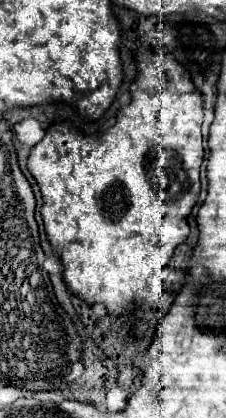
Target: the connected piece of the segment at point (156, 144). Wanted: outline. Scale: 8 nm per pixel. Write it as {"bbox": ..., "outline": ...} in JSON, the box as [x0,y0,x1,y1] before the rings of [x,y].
{"bbox":[28,48,204,314],"outline":[[[140,48],[138,50],[138,72],[144,76],[144,80],[134,80],[130,86],[130,104],[120,108],[116,114],[116,124],[110,126],[106,132],[96,134],[96,136],[84,136],[74,124],[70,122],[56,122],[46,130],[46,136],[32,148],[30,158],[28,158],[28,170],[30,174],[36,178],[40,192],[42,192],[42,220],[44,220],[44,228],[50,240],[50,246],[54,250],[56,256],[60,256],[62,264],[64,264],[64,282],[68,284],[70,292],[78,294],[82,300],[86,300],[88,304],[104,304],[108,308],[108,312],[112,314],[122,314],[128,308],[136,306],[142,298],[146,298],[148,294],[148,278],[154,272],[156,266],[164,266],[168,262],[168,258],[172,256],[174,248],[184,242],[190,234],[188,228],[188,214],[194,208],[194,204],[198,202],[198,194],[200,194],[200,164],[204,160],[204,148],[202,148],[202,94],[194,88],[190,74],[186,70],[182,70],[182,64],[170,56],[170,54],[154,54],[150,48]]]}

